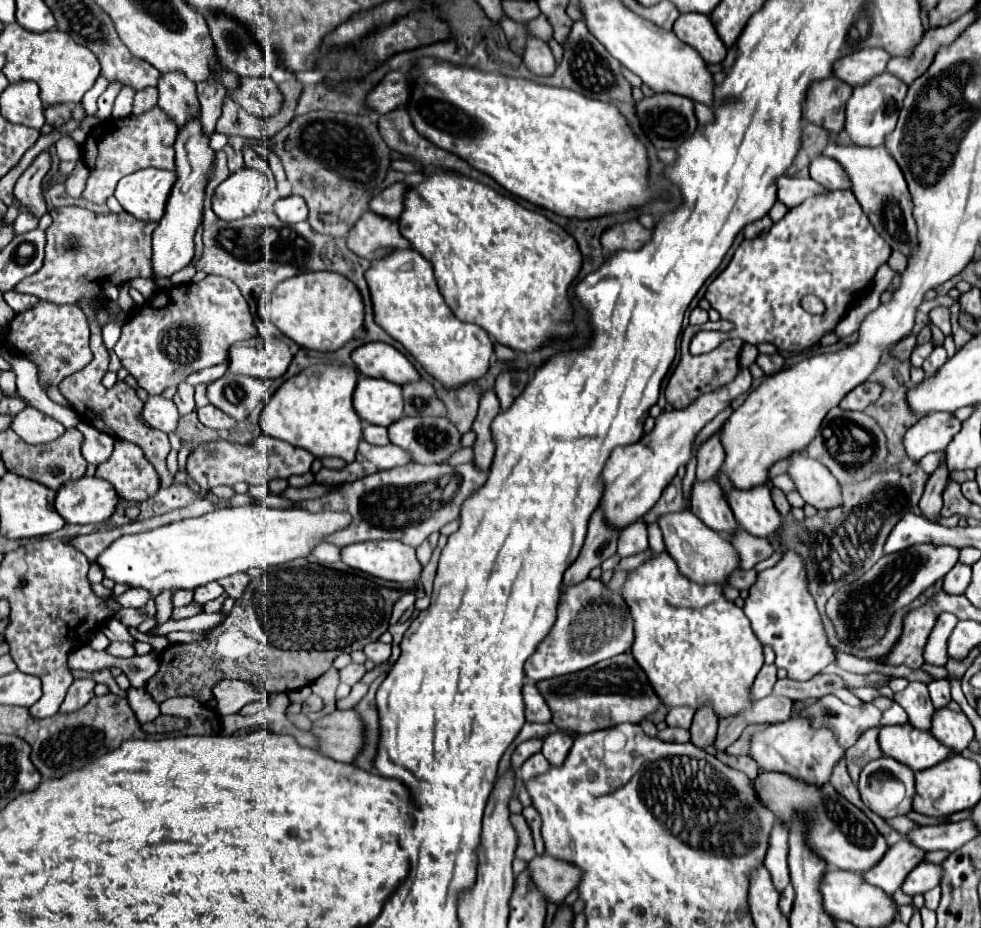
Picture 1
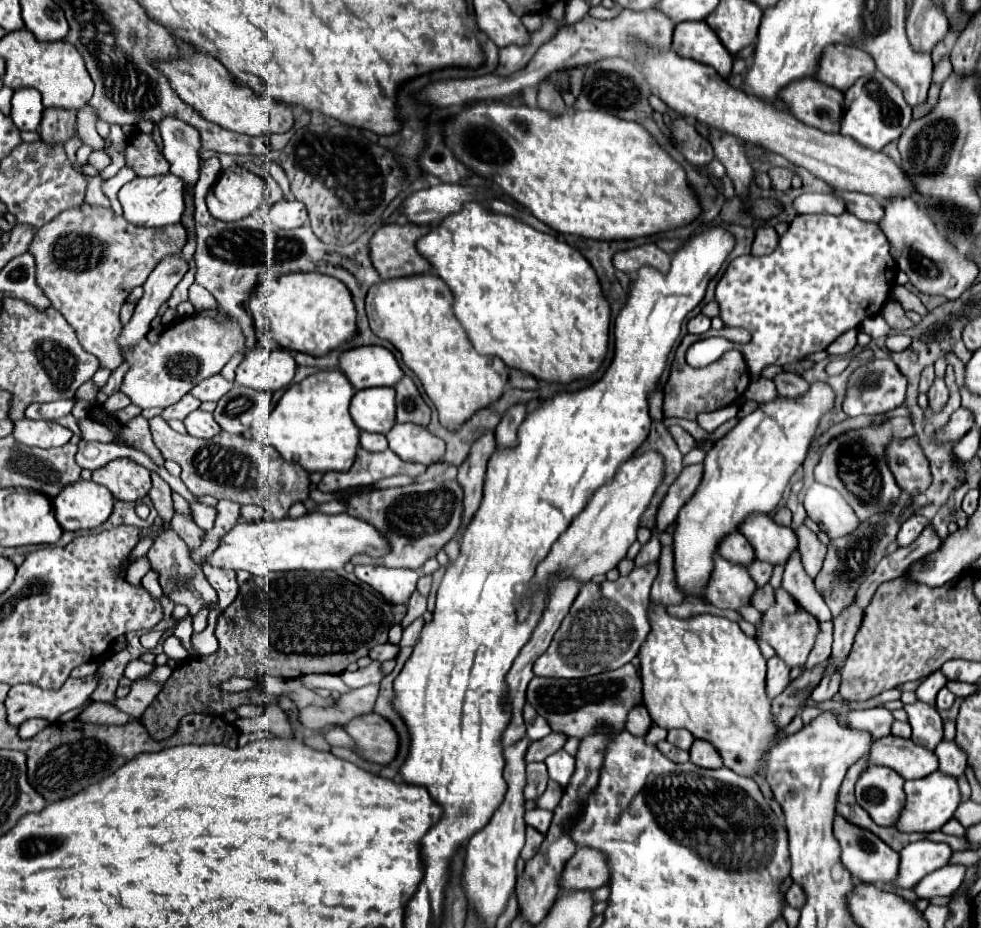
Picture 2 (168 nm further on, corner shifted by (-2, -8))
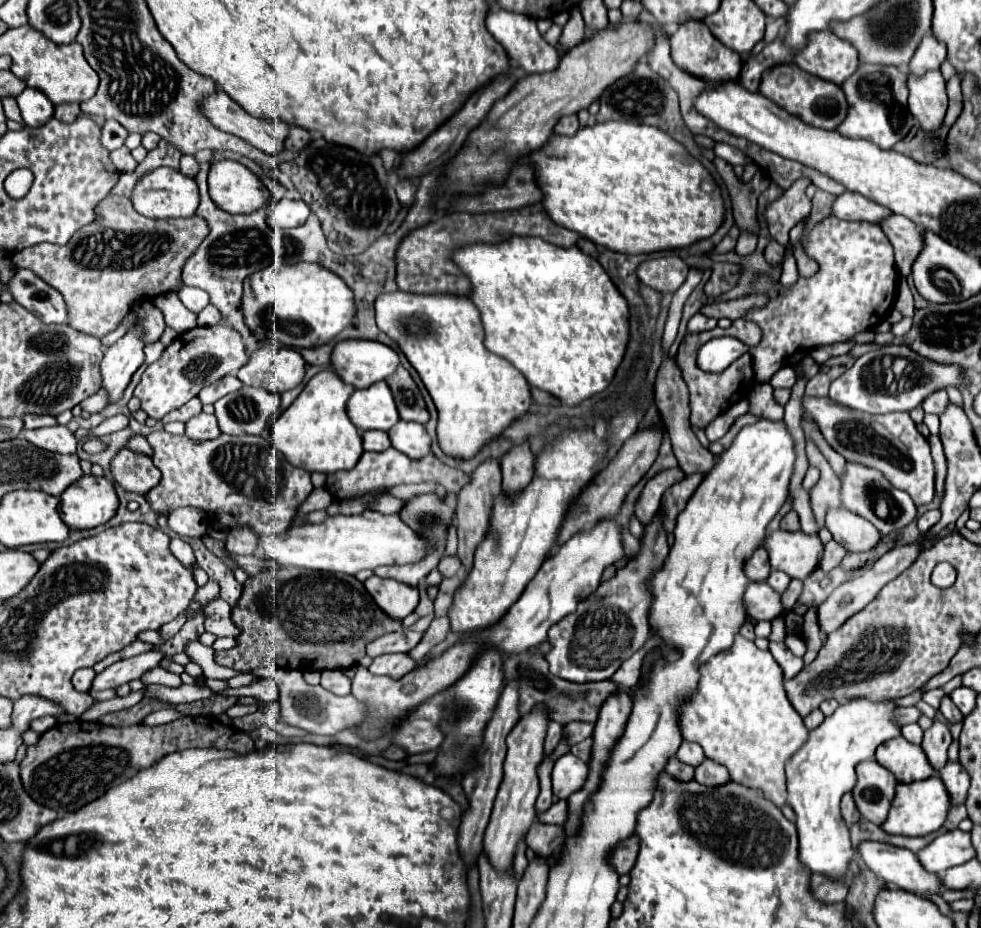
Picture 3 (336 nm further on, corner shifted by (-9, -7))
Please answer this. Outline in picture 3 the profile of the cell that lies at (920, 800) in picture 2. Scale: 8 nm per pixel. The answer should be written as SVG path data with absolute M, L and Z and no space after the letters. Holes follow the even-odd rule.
M934 774L932 778L900 784L888 814L888 820L882 824L882 828L888 834L902 834L902 836L926 836L930 832L936 832L948 818L950 812L950 794L946 786L942 784L940 776Z

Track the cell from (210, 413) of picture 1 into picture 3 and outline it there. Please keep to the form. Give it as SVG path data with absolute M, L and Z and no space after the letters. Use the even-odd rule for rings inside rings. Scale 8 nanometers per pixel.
M200 412L198 416L194 416L186 422L186 436L194 438L194 440L212 440L212 438L218 438L220 434L222 432L218 428L218 420L214 414Z

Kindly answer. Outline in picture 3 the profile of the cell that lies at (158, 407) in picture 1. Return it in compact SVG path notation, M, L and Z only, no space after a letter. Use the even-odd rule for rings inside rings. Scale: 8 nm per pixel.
M154 430L148 434L148 442L154 448L154 464L162 472L160 484L146 494L146 500L152 504L152 508L158 514L168 514L180 506L198 506L208 512L208 518L212 522L220 522L226 528L234 526L252 526L256 536L258 534L280 534L282 530L288 530L292 520L298 514L300 504L310 496L312 482L310 472L296 468L286 462L286 458L268 444L262 436L218 436L216 440L192 440L186 434L168 434L166 430Z

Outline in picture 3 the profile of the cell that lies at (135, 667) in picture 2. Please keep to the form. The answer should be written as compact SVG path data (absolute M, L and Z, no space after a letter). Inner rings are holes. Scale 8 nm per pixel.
M160 666L144 672L144 676L140 678L142 684L166 684L166 686L180 686L180 676L178 674L172 674Z

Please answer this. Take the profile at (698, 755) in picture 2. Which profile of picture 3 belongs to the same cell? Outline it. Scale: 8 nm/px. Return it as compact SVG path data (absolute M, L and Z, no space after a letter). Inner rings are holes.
M704 760L700 766L696 766L696 776L698 782L706 784L706 786L720 786L720 782L728 782L730 774L726 770L726 766L714 762L714 760Z

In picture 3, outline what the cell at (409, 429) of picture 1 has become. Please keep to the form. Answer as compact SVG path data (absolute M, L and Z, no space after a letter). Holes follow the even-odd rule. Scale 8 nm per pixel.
M398 422L398 426L394 426L394 430L388 430L390 442L396 450L404 452L408 458L424 458L426 454L430 454L430 446L432 440L426 432L426 428L418 422Z

